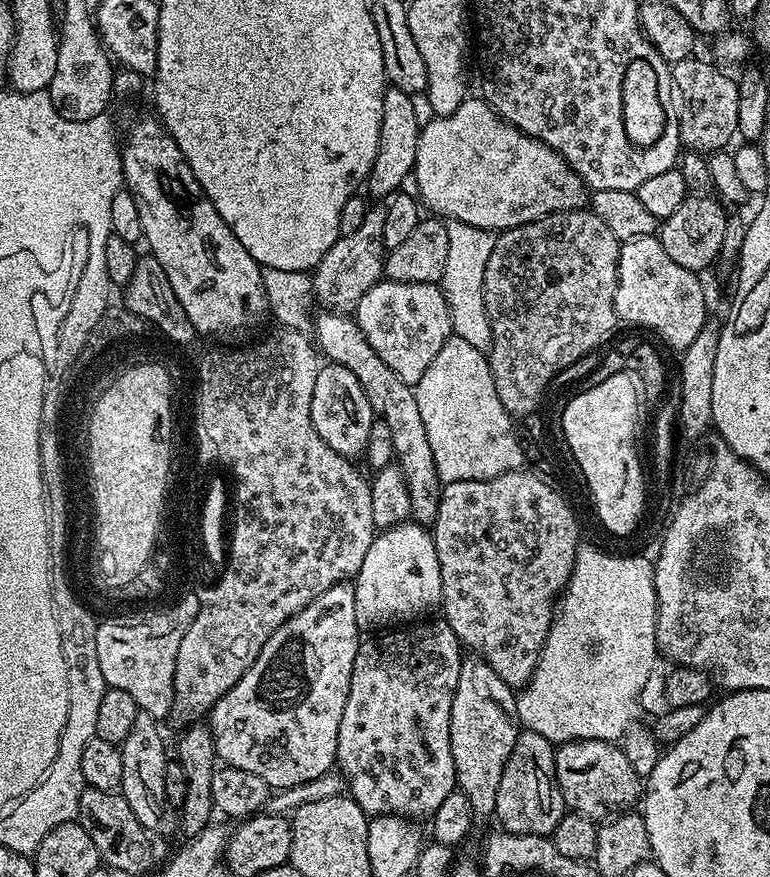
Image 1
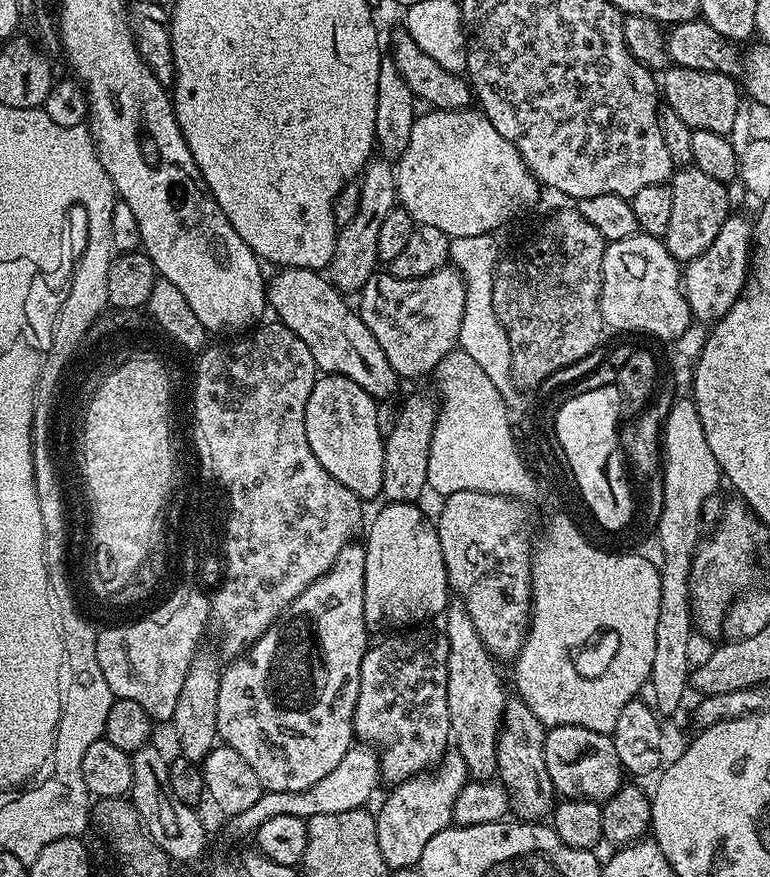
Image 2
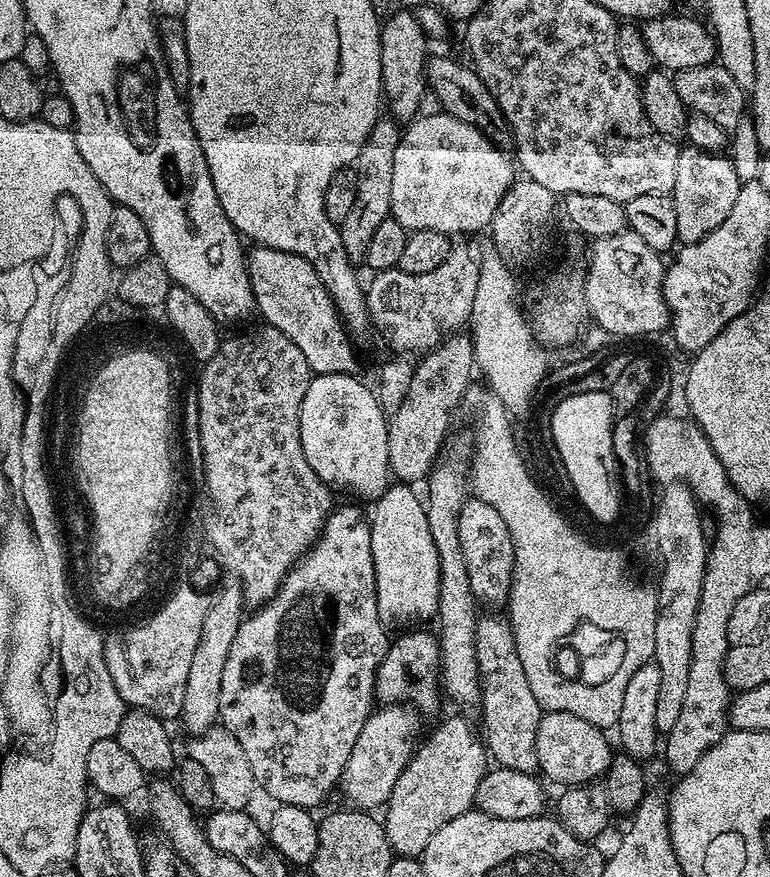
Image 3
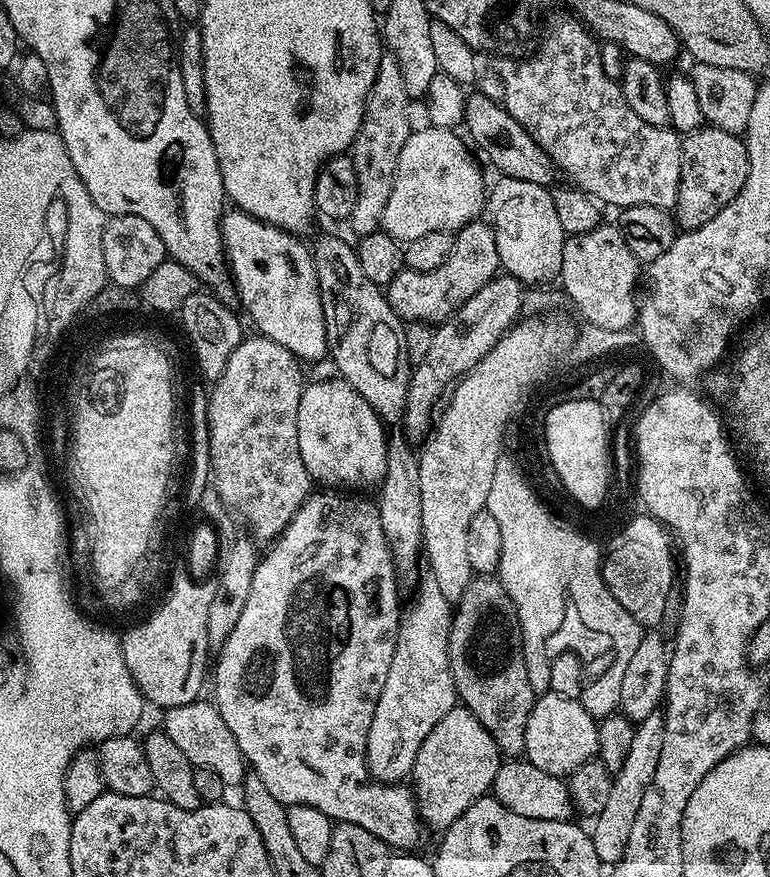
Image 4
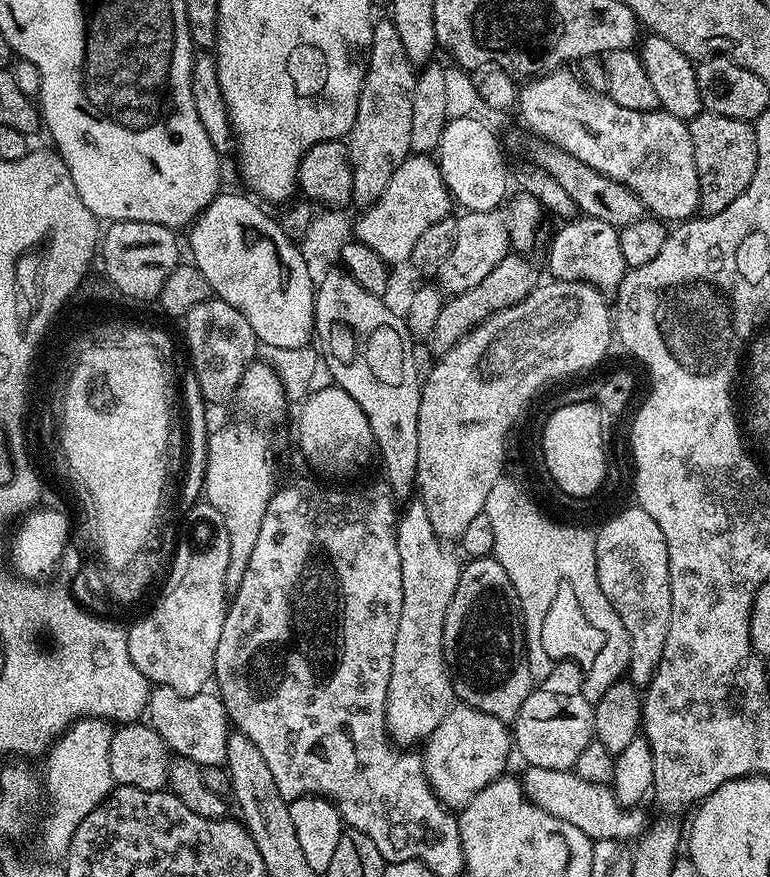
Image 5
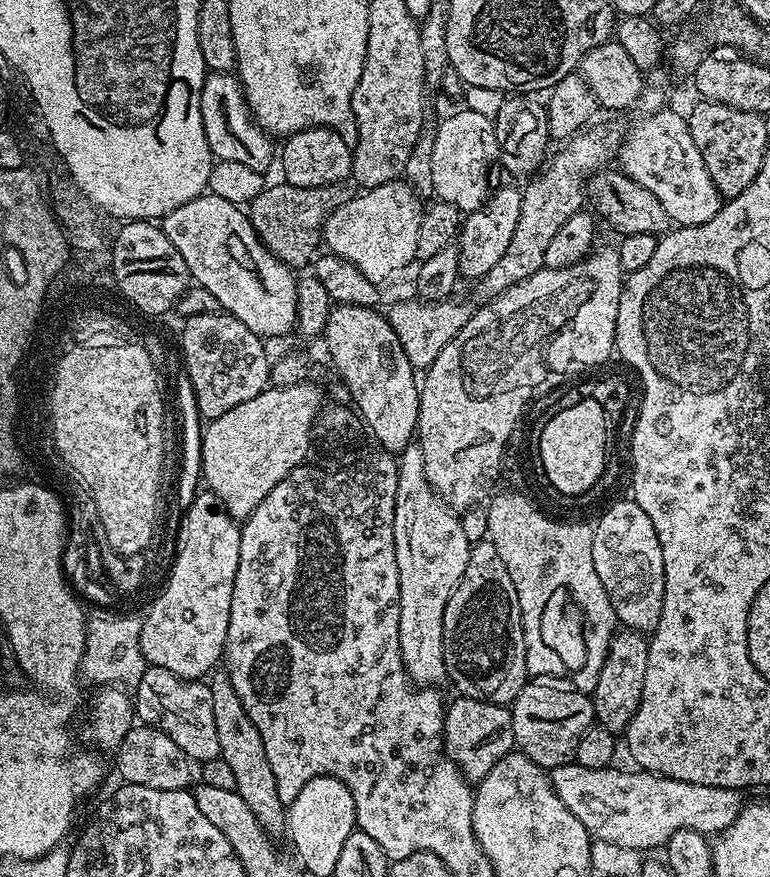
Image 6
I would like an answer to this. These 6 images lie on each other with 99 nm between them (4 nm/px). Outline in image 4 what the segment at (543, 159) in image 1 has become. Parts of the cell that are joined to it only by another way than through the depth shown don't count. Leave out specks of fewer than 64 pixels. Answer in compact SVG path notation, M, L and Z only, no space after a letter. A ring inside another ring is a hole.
M427 126L417 127L408 135L406 146L402 146L402 154L398 158L390 202L386 202L380 223L386 234L401 242L435 232L455 234L485 211L484 176L464 145L465 137L456 134L451 128Z

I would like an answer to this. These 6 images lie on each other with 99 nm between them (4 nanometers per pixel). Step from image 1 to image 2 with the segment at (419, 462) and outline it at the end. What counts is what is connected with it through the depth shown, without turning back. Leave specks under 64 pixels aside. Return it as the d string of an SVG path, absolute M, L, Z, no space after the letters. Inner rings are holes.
M280 268L277 276L267 281L266 304L269 309L276 311L275 319L285 324L306 346L310 346L310 354L314 354L314 362L321 373L334 376L345 376L352 379L377 402L388 402L393 399L396 387L402 384L394 366L390 366L390 358L382 354L382 346L378 346L378 338L370 334L366 322L362 322L359 311L347 304L339 288L332 283L327 275L311 268Z

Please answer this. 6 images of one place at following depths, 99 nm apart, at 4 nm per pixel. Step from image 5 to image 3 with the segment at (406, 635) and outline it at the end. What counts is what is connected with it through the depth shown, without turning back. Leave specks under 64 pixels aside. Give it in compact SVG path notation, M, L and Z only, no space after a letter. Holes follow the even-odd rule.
M384 706L368 717L362 726L362 734L358 734L358 742L354 742L354 750L350 750L350 758L338 785L353 809L376 810L372 808L387 805L394 782L398 782L402 770L406 770L412 758L417 743L416 729L420 726L416 719L417 713L406 706Z

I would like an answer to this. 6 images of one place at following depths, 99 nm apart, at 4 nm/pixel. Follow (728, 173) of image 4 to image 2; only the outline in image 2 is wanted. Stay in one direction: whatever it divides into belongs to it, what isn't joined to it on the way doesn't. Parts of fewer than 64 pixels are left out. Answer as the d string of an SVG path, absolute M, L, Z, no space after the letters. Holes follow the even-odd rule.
M694 166L681 167L673 171L670 177L672 190L672 209L670 213L670 226L666 226L663 242L668 247L669 254L678 262L687 262L698 258L714 238L718 238L718 230L728 220L728 188L718 178L710 178Z

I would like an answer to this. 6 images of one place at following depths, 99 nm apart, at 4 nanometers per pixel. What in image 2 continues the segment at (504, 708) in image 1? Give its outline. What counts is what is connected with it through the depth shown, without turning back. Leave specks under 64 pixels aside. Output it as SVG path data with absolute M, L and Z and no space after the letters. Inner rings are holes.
M452 602L442 613L442 631L448 639L450 646L450 662L448 663L448 677L446 678L446 706L450 710L450 736L454 741L455 751L462 754L462 758L468 767L471 779L491 781L497 775L496 743L500 737L500 721L504 718L504 702L506 693L500 682L500 676L496 673L497 661L486 650L478 630L474 630L474 621L466 612L466 606L462 602Z

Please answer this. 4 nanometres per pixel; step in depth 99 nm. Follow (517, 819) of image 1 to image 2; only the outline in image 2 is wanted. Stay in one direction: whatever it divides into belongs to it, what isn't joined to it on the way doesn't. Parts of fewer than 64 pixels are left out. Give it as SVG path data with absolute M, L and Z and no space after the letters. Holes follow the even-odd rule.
M519 698L504 702L504 718L500 721L500 737L496 743L496 766L499 783L508 792L510 808L524 822L540 822L554 807L554 789L550 774L546 774L544 733L546 725L534 716L530 706Z

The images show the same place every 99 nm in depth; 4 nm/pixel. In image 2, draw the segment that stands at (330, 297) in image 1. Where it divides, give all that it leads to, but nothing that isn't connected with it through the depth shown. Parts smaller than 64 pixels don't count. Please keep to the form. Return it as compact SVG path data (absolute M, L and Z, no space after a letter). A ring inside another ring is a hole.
M373 158L364 165L362 175L359 177L362 202L358 202L358 214L354 214L354 222L343 225L336 233L334 258L330 265L330 279L341 293L359 293L366 281L378 268L378 233L382 221L390 210L398 207L396 194L396 174L391 160Z

